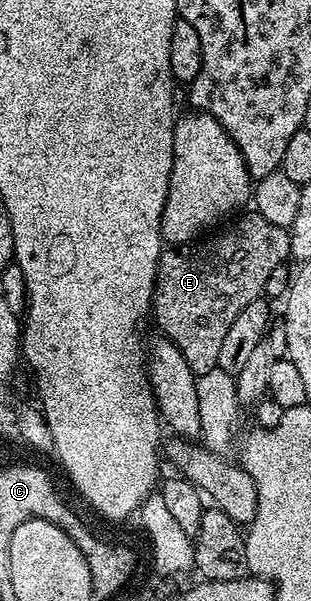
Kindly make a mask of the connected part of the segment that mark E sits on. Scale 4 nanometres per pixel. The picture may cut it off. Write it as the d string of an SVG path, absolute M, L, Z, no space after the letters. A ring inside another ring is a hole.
M261 218L253 219L254 220L242 220L231 230L231 232L222 232L219 236L211 235L209 238L202 238L197 242L191 242L189 244L163 247L162 256L158 260L158 276L154 280L152 320L155 320L155 322L158 323L158 328L162 331L159 333L161 333L165 339L171 340L180 350L180 354L184 354L184 362L188 362L188 366L194 371L195 377L202 376L205 372L210 372L213 368L218 367L220 346L224 343L224 338L228 335L228 330L232 330L232 322L236 322L236 314L240 314L240 310L244 310L244 306L248 306L248 302L259 299L259 297L266 291L266 283L272 274L272 270L283 267L283 265L291 259L289 231L280 226L272 226Z

